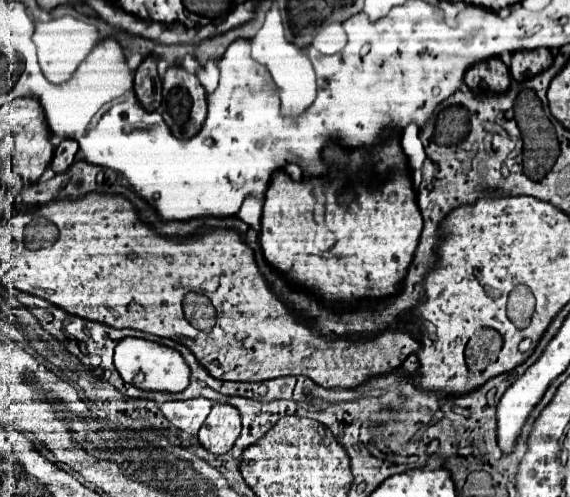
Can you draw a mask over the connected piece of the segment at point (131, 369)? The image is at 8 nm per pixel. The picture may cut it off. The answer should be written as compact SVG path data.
M124 337L118 341L114 349L114 367L118 369L120 377L126 383L132 383L140 389L152 389L152 391L168 391L178 393L188 387L190 381L190 367L186 365L182 353L178 349L160 345L156 341L138 339L138 337Z

